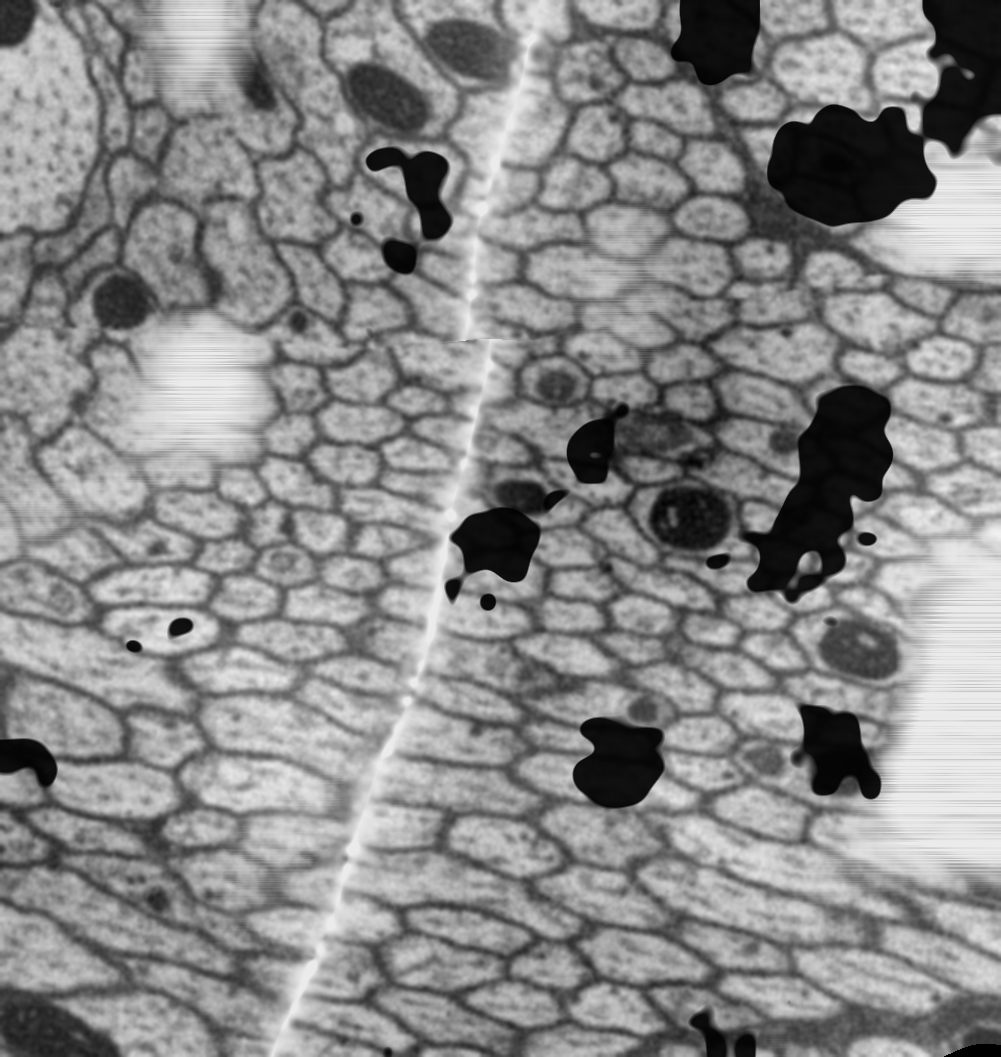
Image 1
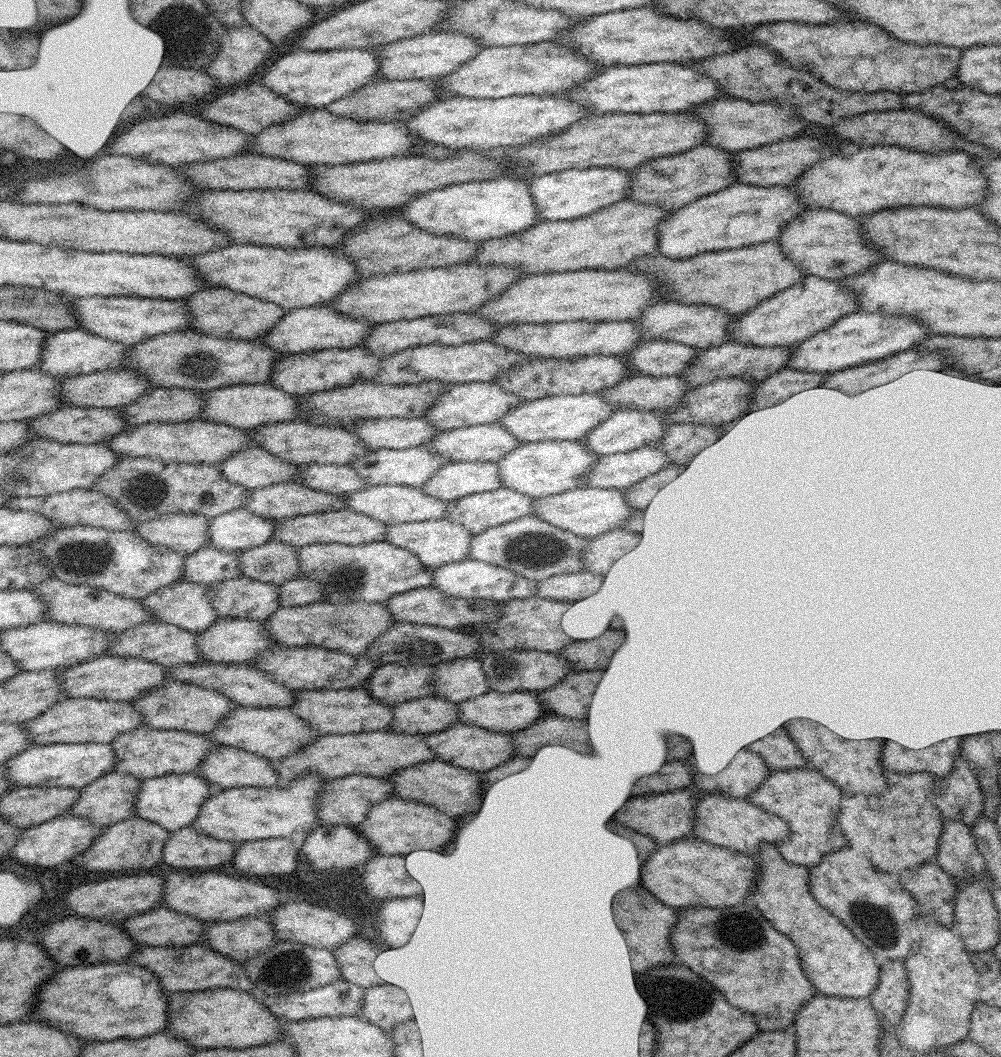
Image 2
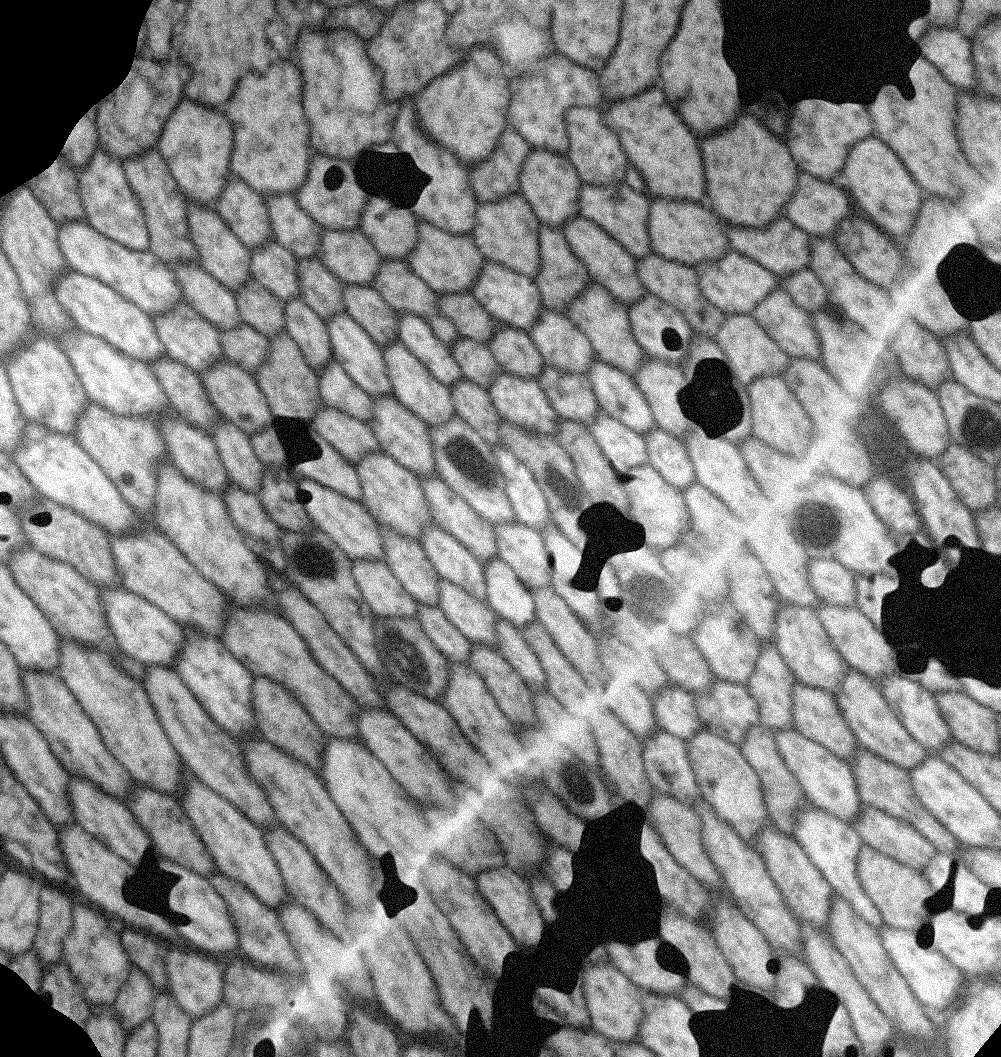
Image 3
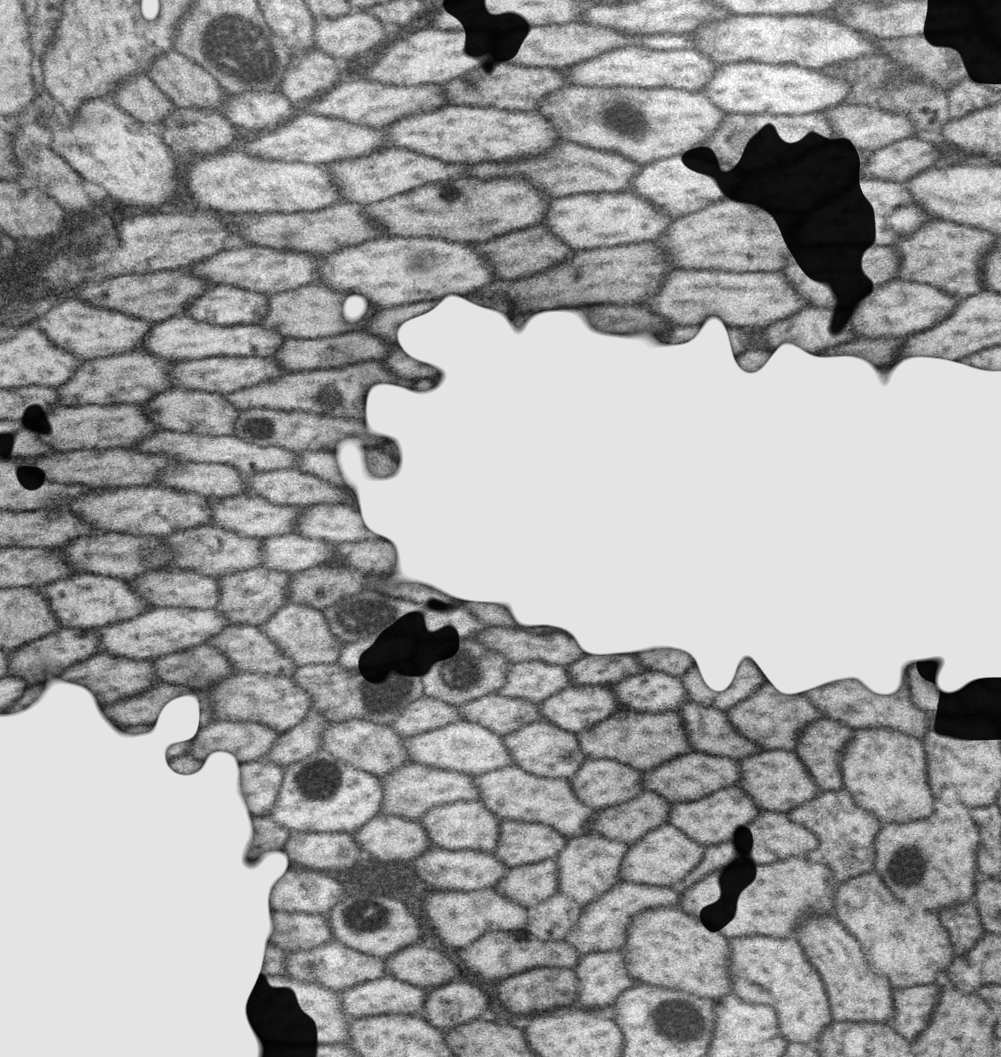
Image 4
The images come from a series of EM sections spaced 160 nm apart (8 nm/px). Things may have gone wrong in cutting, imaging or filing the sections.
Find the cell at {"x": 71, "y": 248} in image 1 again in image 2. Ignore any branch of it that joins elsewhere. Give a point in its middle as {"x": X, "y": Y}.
{"x": 982, "y": 745}

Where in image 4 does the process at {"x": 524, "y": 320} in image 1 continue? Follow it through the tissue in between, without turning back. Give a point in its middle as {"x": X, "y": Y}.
{"x": 642, "y": 740}

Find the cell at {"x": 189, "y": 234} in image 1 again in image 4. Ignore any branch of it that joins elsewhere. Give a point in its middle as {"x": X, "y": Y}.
{"x": 965, "y": 753}

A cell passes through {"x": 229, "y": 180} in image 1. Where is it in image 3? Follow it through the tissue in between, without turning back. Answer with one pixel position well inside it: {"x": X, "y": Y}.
{"x": 511, "y": 14}

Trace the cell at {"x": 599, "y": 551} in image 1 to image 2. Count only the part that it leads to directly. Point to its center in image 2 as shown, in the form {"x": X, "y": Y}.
{"x": 477, "y": 512}

